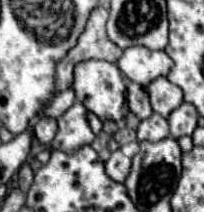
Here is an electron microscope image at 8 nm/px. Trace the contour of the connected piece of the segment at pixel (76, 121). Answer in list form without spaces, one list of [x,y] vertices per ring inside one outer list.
[[[75,102],[61,117],[57,119],[58,131],[51,143],[52,149],[74,153],[84,145],[90,145],[94,141],[94,133],[86,119],[86,108],[82,103]]]

